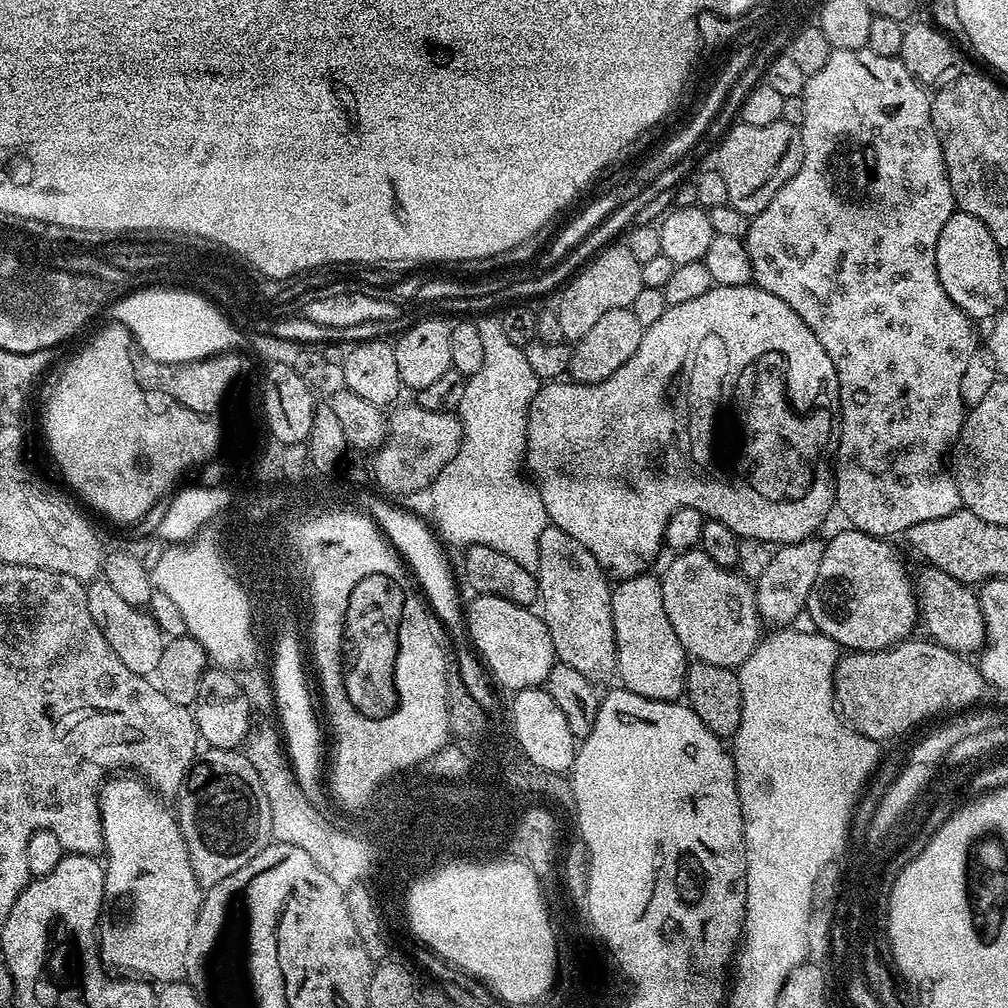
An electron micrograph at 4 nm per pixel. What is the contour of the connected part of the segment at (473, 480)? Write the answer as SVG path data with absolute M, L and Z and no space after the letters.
M485 314L476 320L476 325L478 326L478 335L482 338L482 367L473 376L467 377L464 382L464 393L460 398L458 407L458 416L462 421L460 447L453 454L452 460L437 474L436 479L430 485L430 493L432 492L432 516L436 519L434 528L438 533L439 539L445 545L460 544L459 546L467 546L469 544L485 544L486 546L494 546L494 550L502 550L502 554L514 558L514 562L518 562L518 566L526 566L526 570L536 572L539 566L539 538L541 538L544 528L550 524L550 521L546 514L546 506L542 506L542 494L539 487L522 471L522 445L525 443L528 434L528 407L534 398L534 394L540 391L542 381L534 374L534 370L530 370L530 362L526 362L526 354L523 347L510 342L510 338L506 338L506 330L502 330L499 315Z

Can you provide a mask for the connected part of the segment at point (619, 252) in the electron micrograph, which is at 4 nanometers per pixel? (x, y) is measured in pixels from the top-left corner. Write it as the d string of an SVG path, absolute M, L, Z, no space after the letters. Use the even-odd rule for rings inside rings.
M616 242L599 251L576 275L559 289L560 301L554 304L565 341L575 342L598 323L598 318L610 310L631 308L638 290L642 290L642 270L628 249L627 243Z

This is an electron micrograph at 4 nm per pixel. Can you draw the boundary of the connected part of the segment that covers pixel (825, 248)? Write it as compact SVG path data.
M867 47L859 48L858 50L834 50L830 54L830 58L826 58L826 66L822 66L822 70L818 70L814 75L807 77L804 82L804 105L806 106L806 118L799 128L800 137L802 138L802 146L804 147L804 157L802 158L802 166L794 174L794 178L790 178L790 182L786 182L786 186L782 186L782 190L778 190L778 194L774 194L774 198L770 198L770 206L766 206L766 210L762 210L757 216L751 217L746 243L748 253L750 254L750 266L752 267L752 279L755 287L766 290L770 294L774 294L774 298L782 298L782 302L786 302L786 306L790 306L790 310L794 310L794 314L798 314L798 318L802 318L802 322L806 322L806 326L810 326L810 330L814 334L814 338L818 338L818 342L822 342L822 350L830 356L830 362L833 363L833 368L836 371L836 386L838 389L838 435L834 440L834 468L836 464L836 473L834 479L836 482L836 502L835 507L838 512L848 519L847 523L851 527L856 528L860 532L865 532L871 536L879 536L881 538L896 538L896 535L907 533L910 526L914 526L918 522L930 522L934 518L944 518L946 514L954 514L961 511L960 491L956 485L956 477L944 465L944 455L949 455L950 449L955 445L956 439L960 436L960 431L964 425L964 416L940 416L943 412L948 412L952 408L952 404L948 399L954 396L954 393L960 387L960 379L966 370L966 366L974 359L972 352L976 348L976 336L972 333L974 327L970 317L952 301L950 294L946 294L946 290L942 290L942 282L938 282L938 266L936 265L936 251L938 250L938 234L942 234L942 226L946 226L946 222L952 216L952 213L957 211L956 199L950 188L950 178L948 177L948 167L944 164L944 155L942 154L942 146L938 142L938 134L934 130L934 122L932 121L932 101L925 85L919 84L910 74L910 70L906 70L906 66L897 57L883 56L882 54L874 54Z

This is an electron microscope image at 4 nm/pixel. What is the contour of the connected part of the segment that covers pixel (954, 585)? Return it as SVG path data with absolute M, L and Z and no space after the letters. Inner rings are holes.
M931 566L923 567L914 572L914 587L918 601L918 616L922 624L928 627L927 635L951 652L979 653L988 639L979 595L962 581L950 578L950 574Z

